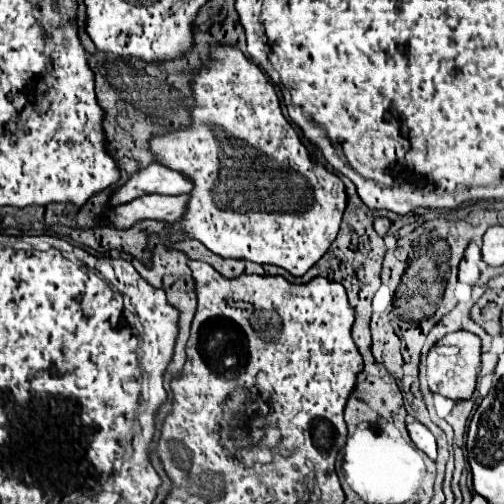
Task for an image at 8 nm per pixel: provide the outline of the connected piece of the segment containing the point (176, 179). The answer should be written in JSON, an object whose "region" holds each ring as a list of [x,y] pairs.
{"region":[[[148,164],[146,168],[136,170],[130,180],[118,188],[112,198],[108,200],[108,206],[120,206],[128,204],[144,194],[186,194],[190,192],[192,186],[180,176],[178,172],[168,172],[168,168],[160,168],[160,164]]]}

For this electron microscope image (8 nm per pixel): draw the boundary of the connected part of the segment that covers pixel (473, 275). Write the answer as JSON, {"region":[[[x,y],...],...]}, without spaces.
{"region":[[[470,242],[466,252],[464,252],[464,258],[460,260],[460,268],[458,268],[458,280],[460,282],[466,282],[466,284],[476,284],[478,278],[480,278],[480,260],[482,260],[482,254],[480,254],[480,248],[476,242]]]}

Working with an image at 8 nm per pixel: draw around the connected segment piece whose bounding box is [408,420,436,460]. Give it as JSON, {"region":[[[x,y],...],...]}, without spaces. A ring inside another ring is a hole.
{"region":[[[414,420],[408,424],[408,434],[418,450],[422,450],[428,458],[436,460],[436,440],[428,428],[424,428],[420,422]]]}

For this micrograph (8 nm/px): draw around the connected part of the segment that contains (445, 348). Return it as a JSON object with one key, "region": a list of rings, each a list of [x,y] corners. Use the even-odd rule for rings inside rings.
{"region":[[[458,330],[440,338],[428,352],[426,358],[426,380],[428,388],[434,394],[440,394],[448,400],[468,400],[476,386],[476,376],[480,372],[480,338],[472,332]]]}

